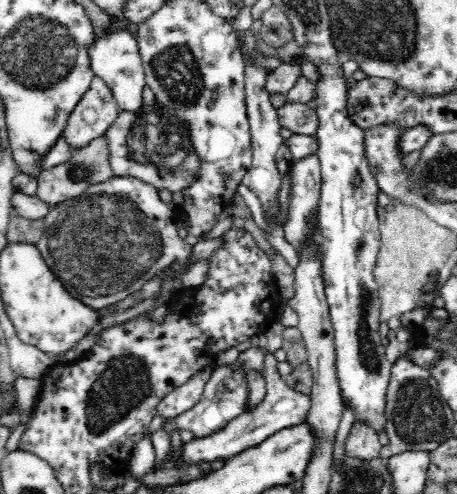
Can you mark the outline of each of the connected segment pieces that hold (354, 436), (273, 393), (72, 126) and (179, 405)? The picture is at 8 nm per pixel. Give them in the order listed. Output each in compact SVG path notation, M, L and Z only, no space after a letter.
M355 421L345 439L345 454L356 459L370 460L379 456L382 444L378 441L376 429L362 421Z
M260 346L260 348L265 354L263 367L266 380L266 398L254 409L234 418L222 430L212 433L210 436L195 436L191 441L183 443L182 456L177 457L178 470L202 461L212 462L218 459L230 459L232 456L248 450L248 448L258 446L260 442L264 442L266 438L270 438L278 430L298 426L307 419L307 414L311 408L311 396L289 388L276 369L278 360L273 352L269 351L266 346Z
M96 74L90 88L72 110L63 137L73 150L103 136L119 115L116 99L106 83Z
M213 365L204 367L196 376L192 376L186 384L172 390L160 400L156 414L165 420L177 417L185 410L191 409L201 398L208 380L213 374Z

